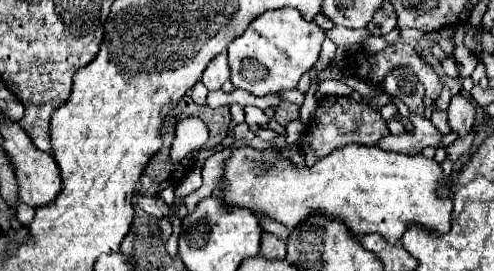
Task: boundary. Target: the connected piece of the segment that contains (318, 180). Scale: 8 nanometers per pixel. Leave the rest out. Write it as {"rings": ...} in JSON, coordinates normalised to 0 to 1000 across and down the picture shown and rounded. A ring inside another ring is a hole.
{"rings":[[[700,535],[680,550],[676,565],[646,587],[632,616],[595,616],[583,594],[567,587],[547,550],[518,557],[510,542],[490,542],[470,565],[457,594],[453,624],[457,712],[453,742],[466,764],[502,764],[506,779],[530,779],[543,801],[599,838],[611,823],[628,786],[656,786],[664,801],[688,801],[700,830],[709,830],[713,860],[741,867],[741,860],[769,860],[781,889],[802,897],[818,867],[830,830],[858,830],[866,852],[887,867],[911,852],[911,801],[915,801],[915,720],[895,727],[887,705],[911,683],[911,661],[899,661],[895,616],[883,587],[866,587],[854,565],[846,572],[818,572],[798,557],[777,557],[769,542],[745,535]]]}

